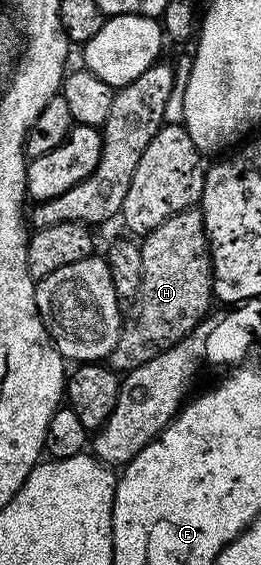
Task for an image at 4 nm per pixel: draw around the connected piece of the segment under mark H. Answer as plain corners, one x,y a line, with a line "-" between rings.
198,208
177,212
165,224
150,230
142,239
141,252
141,288
138,298
134,299
131,315
122,319
117,348
111,354
109,365
116,372
126,372
153,360
170,346
186,338
200,322
208,317
207,309
213,303
211,289
211,249
207,247
207,233
203,227
203,211

